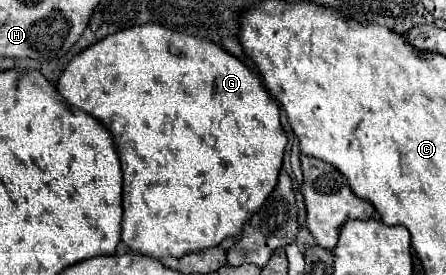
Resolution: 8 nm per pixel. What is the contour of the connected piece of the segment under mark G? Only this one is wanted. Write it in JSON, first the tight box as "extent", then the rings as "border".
{"extent":[57,24,287,258],"border":[[[143,24],[121,30],[117,34],[105,36],[103,40],[87,46],[83,52],[73,56],[63,74],[57,80],[57,92],[65,98],[65,102],[73,108],[79,108],[99,120],[113,136],[115,150],[119,152],[121,170],[123,170],[123,222],[121,222],[121,240],[133,252],[151,256],[151,258],[167,258],[167,256],[185,256],[189,252],[197,252],[203,248],[219,246],[223,238],[237,236],[241,226],[261,208],[265,198],[277,184],[277,176],[283,162],[283,152],[287,144],[287,136],[279,122],[277,102],[263,88],[257,74],[253,74],[241,60],[225,52],[213,42],[199,40],[161,24]]]}

